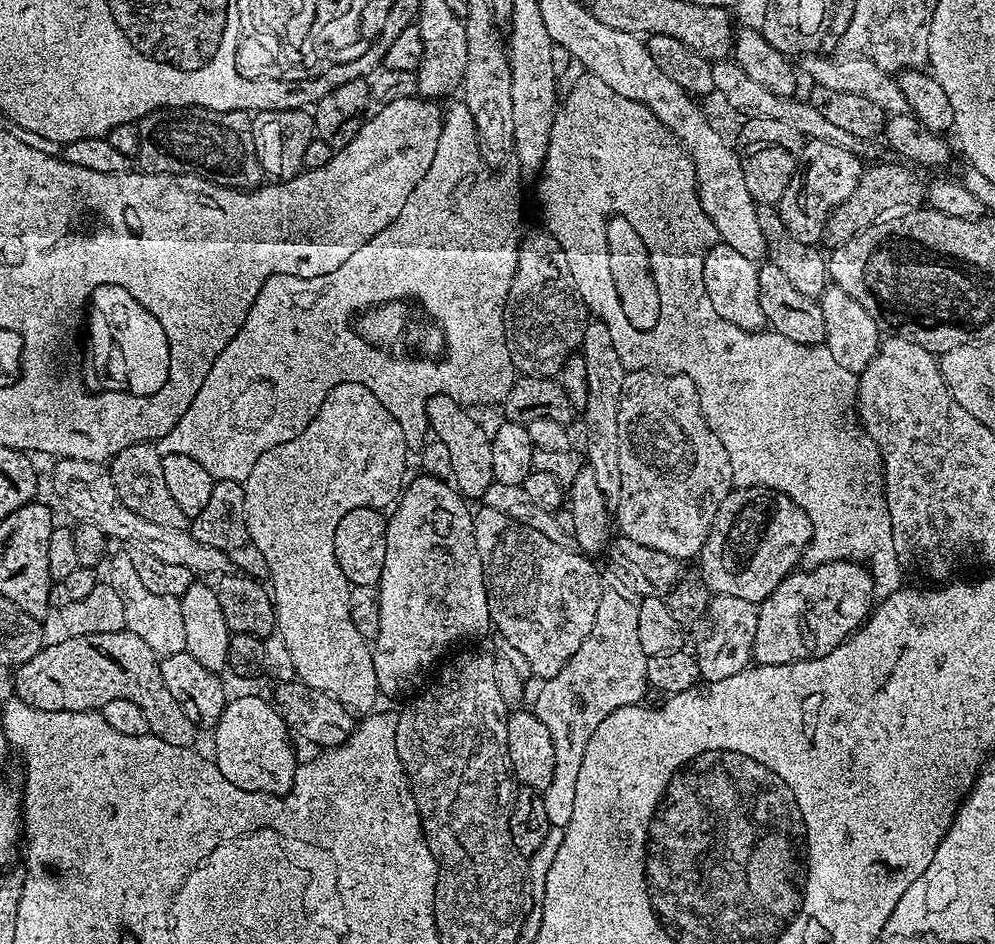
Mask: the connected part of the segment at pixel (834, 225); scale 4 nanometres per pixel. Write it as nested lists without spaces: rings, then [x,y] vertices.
[[[876,164],[867,169],[864,173],[864,177],[860,180],[860,185],[854,190],[854,194],[850,194],[850,198],[846,198],[841,204],[837,204],[835,208],[832,210],[831,216],[828,217],[828,231],[826,233],[827,243],[832,243],[832,246],[839,246],[845,244],[847,240],[850,238],[854,238],[858,233],[864,231],[864,229],[868,228],[871,224],[877,223],[881,219],[881,217],[888,218],[893,214],[899,213],[901,210],[905,212],[915,212],[917,208],[921,207],[925,203],[926,200],[926,184],[923,184],[920,181],[920,176],[915,172],[912,168],[907,168],[904,164]]]

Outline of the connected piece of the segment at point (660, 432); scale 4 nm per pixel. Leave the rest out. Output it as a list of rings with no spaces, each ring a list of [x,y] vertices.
[[[646,368],[629,371],[624,377],[624,385],[622,386],[620,437],[622,438],[622,446],[620,447],[622,486],[618,497],[618,503],[620,503],[620,516],[618,512],[619,531],[634,542],[642,542],[642,546],[650,546],[650,550],[662,550],[662,554],[670,554],[675,560],[681,562],[687,562],[691,556],[692,559],[699,557],[700,552],[704,549],[704,543],[711,533],[712,524],[715,522],[722,502],[734,488],[732,463],[728,457],[728,451],[724,443],[718,438],[718,434],[714,434],[714,430],[708,424],[708,419],[704,417],[704,405],[700,402],[700,387],[689,376],[682,376],[674,372],[658,372]]]

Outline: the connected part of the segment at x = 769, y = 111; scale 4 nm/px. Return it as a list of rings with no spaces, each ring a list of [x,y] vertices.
[[[734,60],[719,61],[713,63],[711,73],[717,91],[721,97],[730,104],[733,111],[738,111],[743,115],[778,118],[789,121],[806,138],[815,140],[829,140],[832,144],[841,145],[846,149],[858,152],[863,148],[864,142],[858,137],[846,131],[842,126],[837,126],[834,122],[823,117],[822,112],[812,105],[811,101],[798,100],[797,97],[782,96],[771,90],[765,81],[752,78],[741,63]]]

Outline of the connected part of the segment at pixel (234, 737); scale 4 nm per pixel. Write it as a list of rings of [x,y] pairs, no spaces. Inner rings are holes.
[[[260,696],[229,699],[224,705],[222,718],[216,724],[214,735],[216,735],[214,761],[218,770],[222,772],[222,778],[226,778],[226,782],[234,782],[234,786],[242,790],[265,792],[271,796],[285,796],[291,790],[292,784],[296,781],[298,759],[296,760],[296,752],[288,741],[290,733],[284,724],[284,719],[277,714],[275,707],[269,701],[267,704]]]

